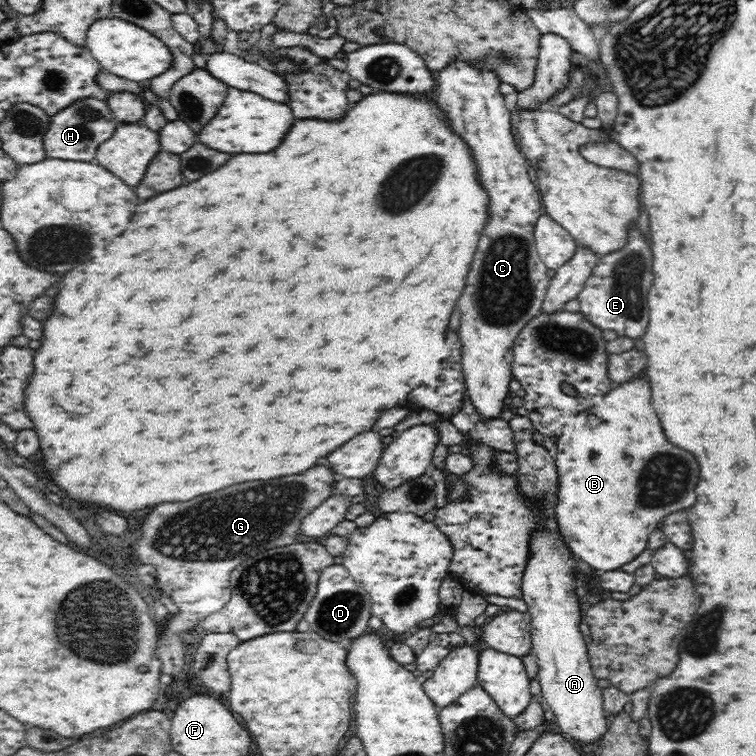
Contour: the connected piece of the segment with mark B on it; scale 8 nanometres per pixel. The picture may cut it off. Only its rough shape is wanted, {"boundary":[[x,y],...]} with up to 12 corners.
{"boundary":[[648,382],[566,424],[554,524],[598,574],[696,502]]}

